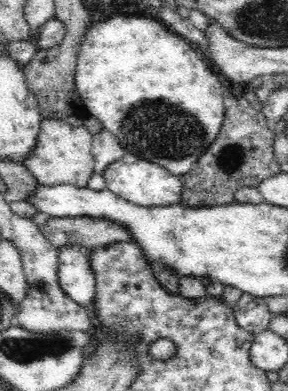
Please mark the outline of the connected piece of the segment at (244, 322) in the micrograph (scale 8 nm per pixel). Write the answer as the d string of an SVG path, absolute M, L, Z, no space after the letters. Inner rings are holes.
M243 293L233 310L239 328L243 328L253 335L268 330L271 322L271 312L268 311L267 303L264 303L263 298L255 298Z

